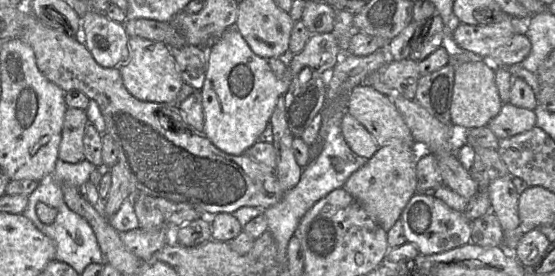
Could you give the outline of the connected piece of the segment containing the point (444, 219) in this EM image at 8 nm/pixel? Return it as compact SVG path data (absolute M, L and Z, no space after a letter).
M416 193L410 198L399 220L407 242L415 245L422 255L443 253L471 242L471 222L463 212L458 212L442 200L424 193Z

